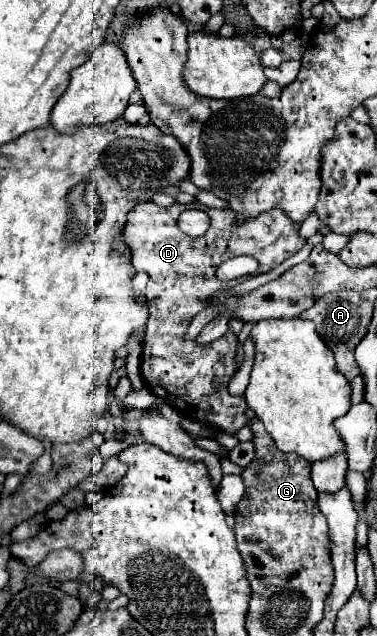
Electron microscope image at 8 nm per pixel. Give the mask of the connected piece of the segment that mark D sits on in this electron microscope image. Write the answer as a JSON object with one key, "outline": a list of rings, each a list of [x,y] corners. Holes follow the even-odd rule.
{"outline":[[[146,201],[146,203],[138,203],[128,213],[128,221],[124,227],[124,241],[130,249],[134,269],[146,271],[150,275],[150,281],[146,287],[150,317],[146,323],[146,337],[142,345],[142,367],[140,367],[148,389],[152,391],[154,397],[172,403],[180,413],[188,415],[190,419],[204,421],[226,433],[236,433],[238,429],[246,425],[250,417],[254,417],[254,411],[248,409],[244,397],[232,397],[226,391],[230,377],[236,373],[236,361],[234,361],[236,343],[238,343],[236,335],[224,335],[222,339],[200,347],[194,341],[184,341],[184,333],[190,321],[194,319],[194,315],[202,311],[206,301],[210,301],[218,293],[218,289],[229,289],[248,278],[242,277],[228,282],[218,280],[216,269],[220,263],[236,255],[250,255],[258,259],[260,263],[258,273],[266,273],[274,269],[278,263],[282,263],[284,259],[292,257],[296,251],[300,251],[306,241],[298,237],[298,229],[294,229],[294,225],[290,225],[290,221],[286,221],[286,217],[278,213],[278,209],[274,209],[274,213],[262,213],[262,217],[256,217],[254,221],[248,221],[246,225],[238,225],[238,229],[230,229],[230,225],[234,225],[234,213],[228,213],[228,209],[212,209],[202,203],[188,203],[188,205],[174,203],[170,207],[160,207],[152,201]],[[186,209],[202,209],[210,215],[210,221],[212,221],[210,229],[202,237],[188,237],[186,233],[178,229],[178,215]]]}

